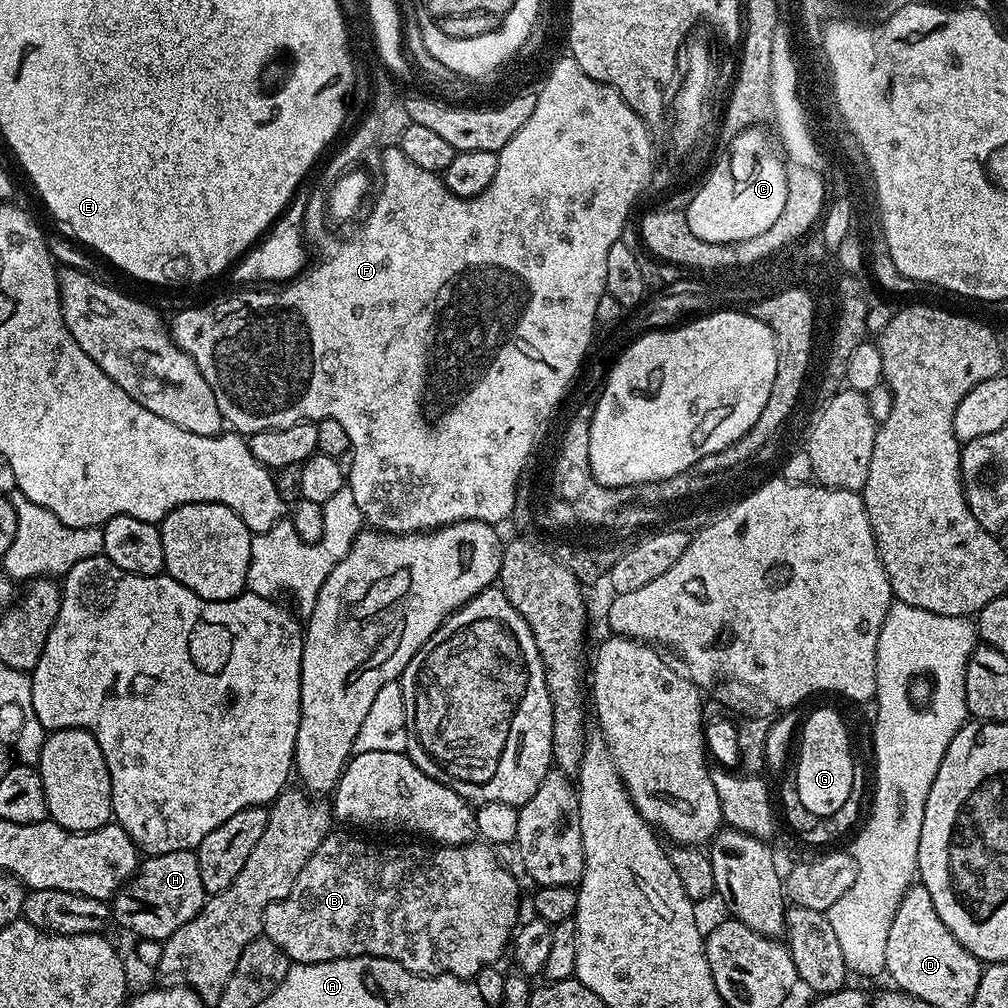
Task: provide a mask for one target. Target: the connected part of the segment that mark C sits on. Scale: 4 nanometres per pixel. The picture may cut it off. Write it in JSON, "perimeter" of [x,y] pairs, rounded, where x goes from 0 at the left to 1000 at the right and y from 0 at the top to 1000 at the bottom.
{"perimeter":[[[747,125],[721,140],[714,160],[702,171],[694,188],[681,205],[685,228],[696,240],[736,240],[757,232],[772,220],[776,204],[782,195],[782,167],[770,160],[764,149],[763,132],[757,126]]]}

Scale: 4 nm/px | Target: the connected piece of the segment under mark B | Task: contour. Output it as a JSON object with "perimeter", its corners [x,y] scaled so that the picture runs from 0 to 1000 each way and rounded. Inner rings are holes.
{"perimeter":[[[336,823],[330,824],[315,839],[315,843],[312,843],[312,847],[308,851],[308,855],[304,855],[304,859],[300,859],[300,867],[296,867],[296,875],[292,875],[292,883],[288,883],[288,887],[282,893],[274,893],[268,899],[264,899],[264,907],[262,908],[262,924],[261,928],[268,935],[272,935],[272,938],[276,938],[286,948],[287,953],[295,956],[314,956],[315,954],[327,954],[328,952],[338,952],[339,950],[347,950],[348,948],[374,948],[375,950],[383,950],[398,956],[403,962],[413,965],[415,968],[453,968],[456,972],[468,972],[480,960],[487,960],[493,955],[492,951],[496,947],[501,947],[502,941],[505,939],[506,934],[510,929],[510,922],[513,920],[514,912],[512,908],[516,905],[516,877],[508,870],[508,865],[504,861],[500,861],[498,854],[492,850],[493,842],[485,839],[480,835],[465,835],[455,839],[425,839],[429,841],[420,841],[417,837],[372,837],[369,833],[360,833],[360,828],[349,827],[353,829],[344,829]]]}

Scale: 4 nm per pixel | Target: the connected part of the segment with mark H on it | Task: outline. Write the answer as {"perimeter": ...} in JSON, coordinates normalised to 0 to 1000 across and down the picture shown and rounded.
{"perimeter":[[[173,843],[169,847],[147,849],[135,862],[135,868],[111,890],[109,894],[110,912],[119,916],[127,925],[132,925],[139,933],[164,934],[177,923],[177,919],[185,919],[188,911],[192,911],[200,903],[204,886],[200,879],[200,866],[196,863],[196,851],[190,843]]]}

